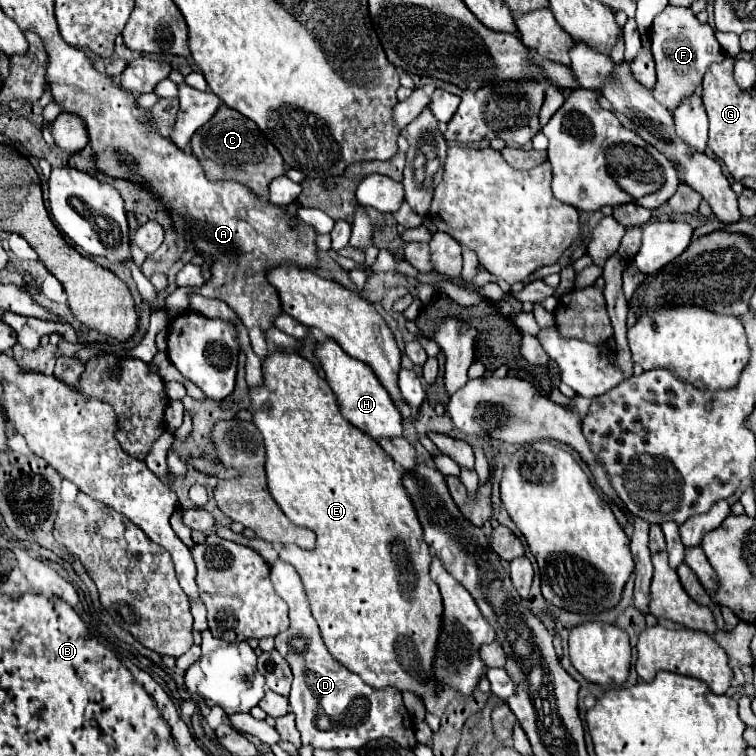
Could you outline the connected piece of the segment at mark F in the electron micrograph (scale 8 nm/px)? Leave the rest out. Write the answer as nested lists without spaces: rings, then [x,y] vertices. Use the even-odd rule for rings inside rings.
[[[667,5],[651,25],[651,49],[657,65],[657,83],[653,87],[653,97],[667,107],[669,111],[677,109],[703,81],[705,71],[711,63],[719,63],[725,59],[721,45],[717,43],[713,29],[709,23],[699,23],[693,11],[687,7]]]

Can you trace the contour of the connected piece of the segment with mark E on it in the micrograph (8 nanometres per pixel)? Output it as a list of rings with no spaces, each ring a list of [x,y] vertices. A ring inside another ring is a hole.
[[[283,351],[269,353],[267,359],[263,361],[263,377],[265,377],[263,385],[251,389],[251,399],[253,399],[253,405],[257,409],[255,417],[253,417],[253,423],[261,431],[263,441],[265,441],[265,449],[267,449],[265,471],[267,471],[269,491],[271,491],[273,499],[277,501],[277,505],[281,507],[281,511],[295,525],[307,527],[307,529],[315,531],[315,535],[317,535],[317,547],[315,549],[307,551],[307,549],[301,549],[298,545],[281,545],[279,547],[279,557],[283,561],[291,563],[297,569],[297,573],[303,581],[303,587],[305,587],[305,595],[307,595],[309,605],[311,605],[311,613],[313,613],[315,621],[319,623],[319,629],[321,629],[321,635],[323,635],[323,641],[325,641],[329,653],[339,663],[343,663],[349,671],[357,673],[367,685],[371,685],[375,689],[395,687],[399,691],[411,691],[417,697],[437,695],[441,691],[441,685],[435,685],[435,677],[431,677],[431,661],[435,659],[435,645],[437,645],[437,639],[439,639],[443,601],[441,601],[441,595],[439,595],[439,587],[429,577],[431,549],[423,541],[423,529],[421,529],[421,523],[417,519],[415,507],[413,507],[409,495],[405,493],[405,489],[401,485],[401,471],[395,467],[391,457],[387,457],[387,453],[383,453],[383,449],[379,447],[379,443],[373,437],[367,437],[363,431],[359,431],[355,425],[351,425],[349,421],[345,421],[341,417],[339,407],[337,407],[337,399],[335,399],[329,383],[317,375],[315,367],[307,359],[303,359],[297,353],[283,353]]]

